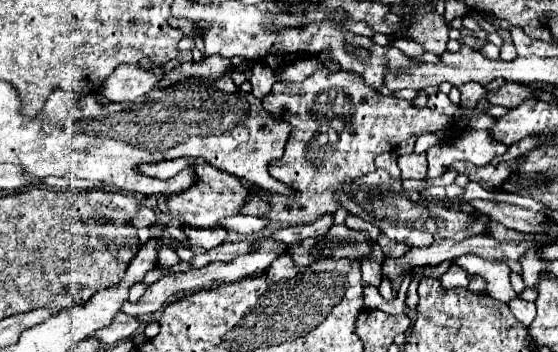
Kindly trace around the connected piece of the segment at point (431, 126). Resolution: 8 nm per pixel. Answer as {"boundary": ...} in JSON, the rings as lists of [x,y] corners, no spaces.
{"boundary":[[[326,68],[316,70],[304,82],[276,82],[262,98],[262,106],[270,116],[292,126],[284,156],[272,160],[268,172],[272,178],[292,188],[294,194],[284,198],[268,190],[248,190],[246,202],[254,196],[266,202],[270,210],[262,218],[282,226],[310,224],[324,214],[332,214],[340,206],[338,200],[332,198],[332,188],[336,188],[338,182],[352,182],[372,172],[378,154],[396,150],[398,144],[412,134],[438,132],[452,124],[450,116],[424,108],[418,110],[408,100],[394,96],[380,96],[352,72],[330,72]]]}

